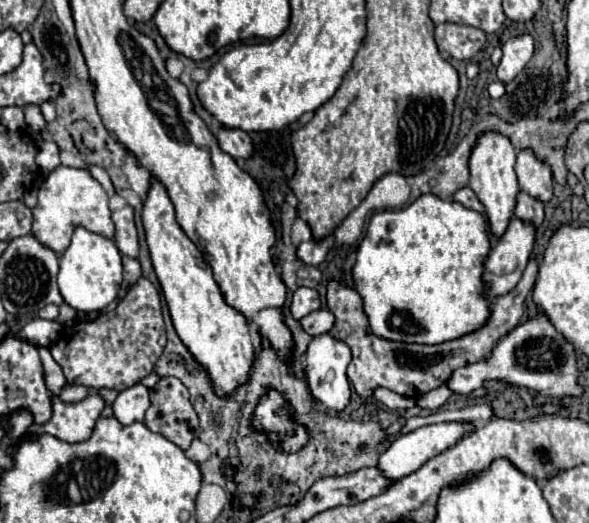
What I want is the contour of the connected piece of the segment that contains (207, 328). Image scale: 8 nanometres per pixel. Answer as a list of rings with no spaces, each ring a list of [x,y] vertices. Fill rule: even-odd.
[[[155,178],[147,194],[147,202],[143,204],[143,226],[151,262],[167,300],[177,336],[183,340],[195,360],[207,368],[207,376],[211,376],[215,392],[219,392],[219,396],[231,396],[231,392],[235,392],[235,388],[247,380],[247,372],[251,372],[251,356],[255,356],[247,320],[225,304],[209,264],[177,224],[167,190]]]

